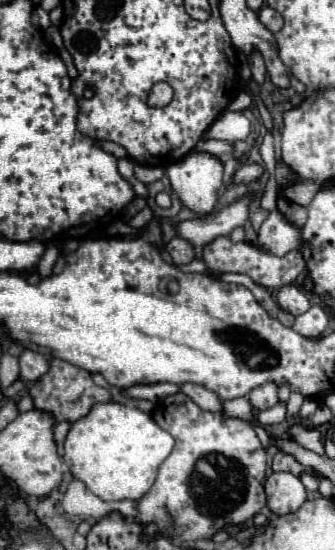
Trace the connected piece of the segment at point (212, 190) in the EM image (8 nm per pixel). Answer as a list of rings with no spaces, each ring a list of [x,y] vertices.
[[[191,151],[167,169],[173,191],[195,213],[209,213],[223,187],[223,163],[207,151]]]

